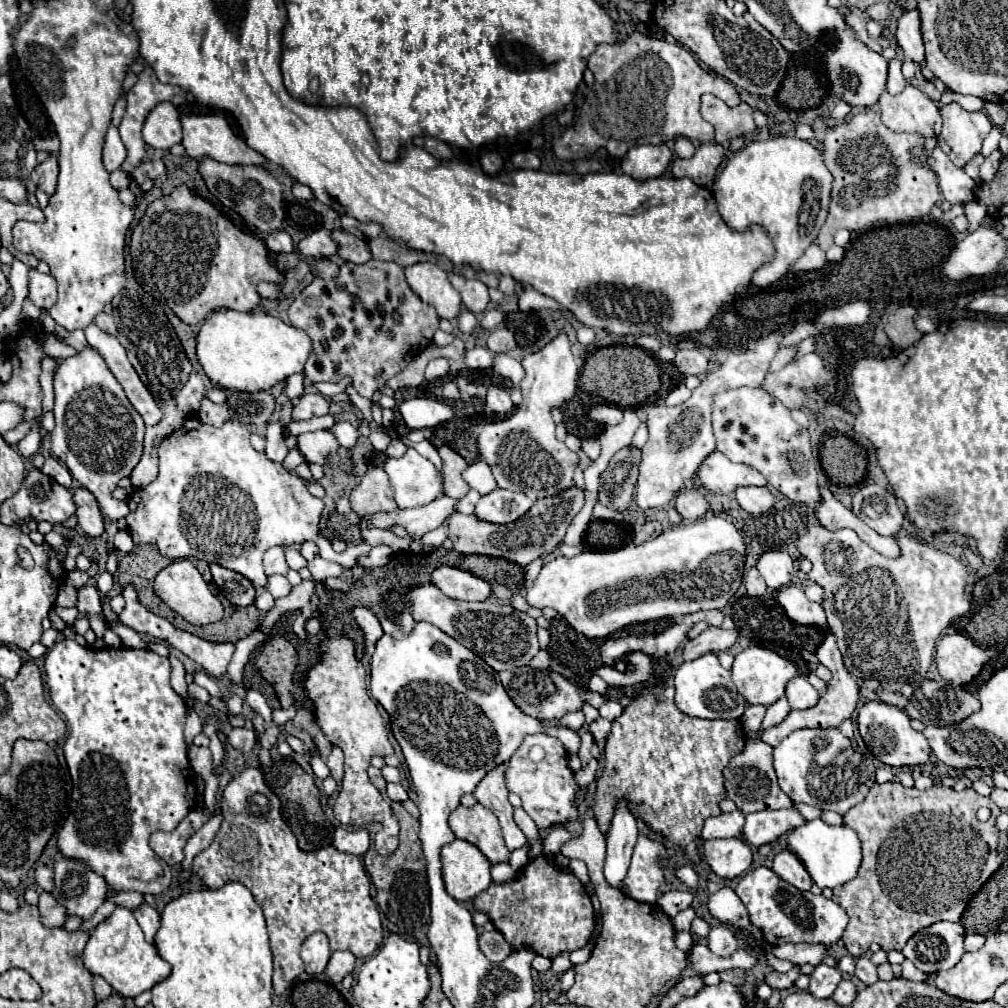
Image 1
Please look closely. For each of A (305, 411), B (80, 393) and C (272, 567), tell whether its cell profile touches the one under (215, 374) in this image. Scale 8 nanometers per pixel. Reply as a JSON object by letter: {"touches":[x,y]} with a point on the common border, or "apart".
{"A":"apart","B":"apart","C":"apart"}

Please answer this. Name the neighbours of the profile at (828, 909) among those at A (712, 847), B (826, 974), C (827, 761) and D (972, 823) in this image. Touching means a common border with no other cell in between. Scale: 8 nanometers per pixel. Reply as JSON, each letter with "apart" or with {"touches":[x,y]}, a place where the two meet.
{"A":{"touches":[742,875]},"B":"apart","C":"apart","D":{"touches":[846,914]}}

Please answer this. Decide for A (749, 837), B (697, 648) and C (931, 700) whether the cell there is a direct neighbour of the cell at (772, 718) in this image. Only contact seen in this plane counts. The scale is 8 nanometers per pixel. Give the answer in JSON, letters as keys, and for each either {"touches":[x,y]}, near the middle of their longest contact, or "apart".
{"A":"apart","B":"apart","C":"apart"}

